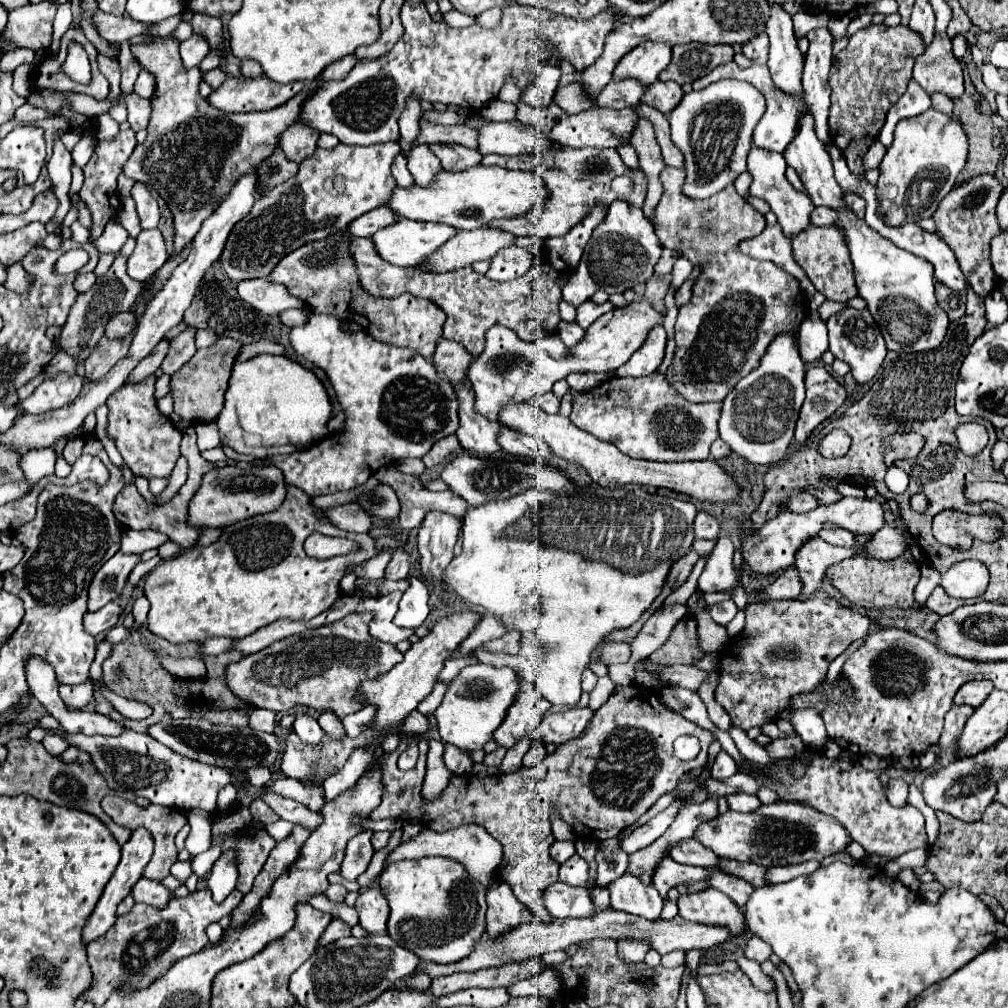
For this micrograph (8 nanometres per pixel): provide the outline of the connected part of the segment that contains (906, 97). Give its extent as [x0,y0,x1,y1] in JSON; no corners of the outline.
[879,80,931,146]

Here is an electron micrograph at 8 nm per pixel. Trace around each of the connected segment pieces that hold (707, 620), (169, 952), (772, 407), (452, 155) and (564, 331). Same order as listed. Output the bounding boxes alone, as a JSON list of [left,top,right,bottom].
[[687,591,729,654],[85,890,243,1006],[719,334,805,466],[431,144,481,172],[557,320,585,348]]

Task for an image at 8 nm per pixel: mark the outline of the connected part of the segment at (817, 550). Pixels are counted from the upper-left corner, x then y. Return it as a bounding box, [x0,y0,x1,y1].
[793,534,871,595]

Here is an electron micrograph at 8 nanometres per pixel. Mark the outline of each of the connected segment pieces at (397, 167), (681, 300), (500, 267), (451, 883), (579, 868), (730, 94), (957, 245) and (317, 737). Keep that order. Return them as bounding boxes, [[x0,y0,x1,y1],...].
[[391,152,413,188],[675,268,699,308],[485,246,533,282],[379,858,487,964],[559,854,589,886],[669,80,765,200],[933,176,1003,298],[293,714,323,744]]

